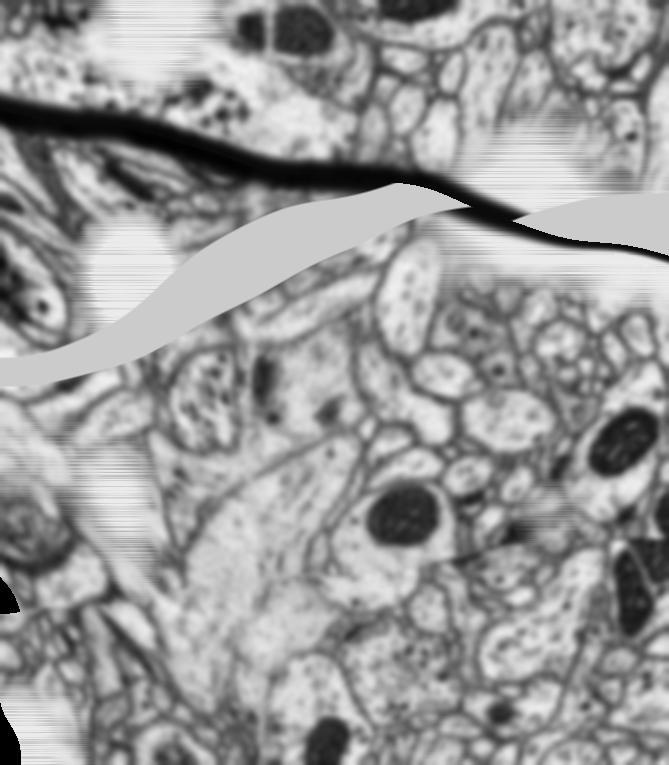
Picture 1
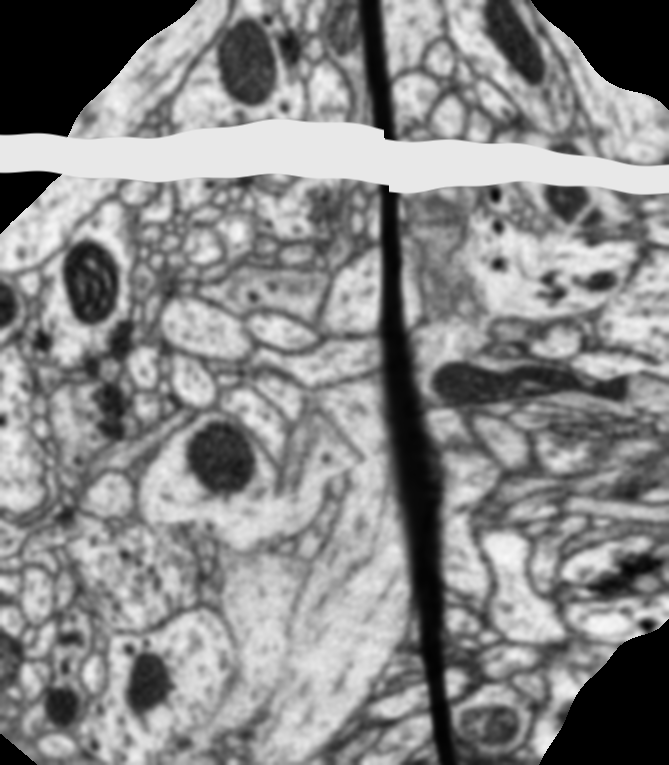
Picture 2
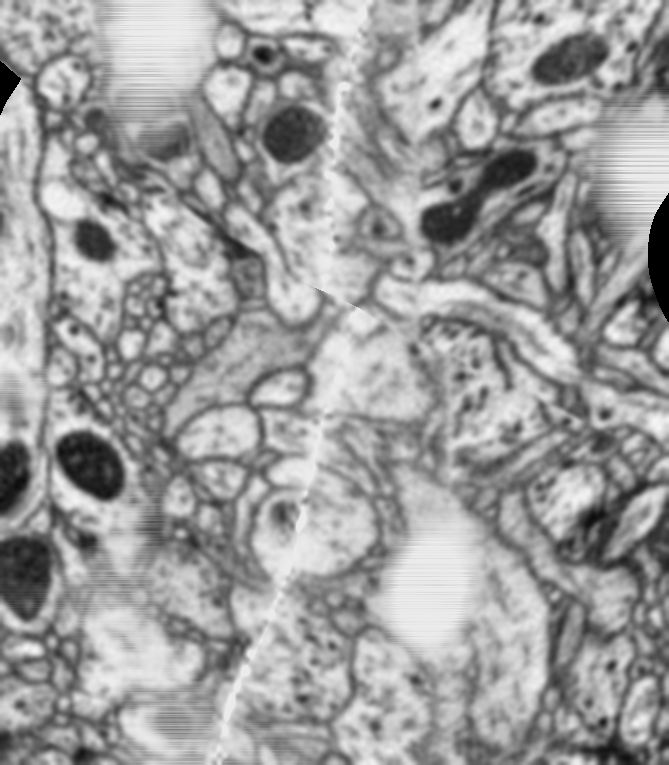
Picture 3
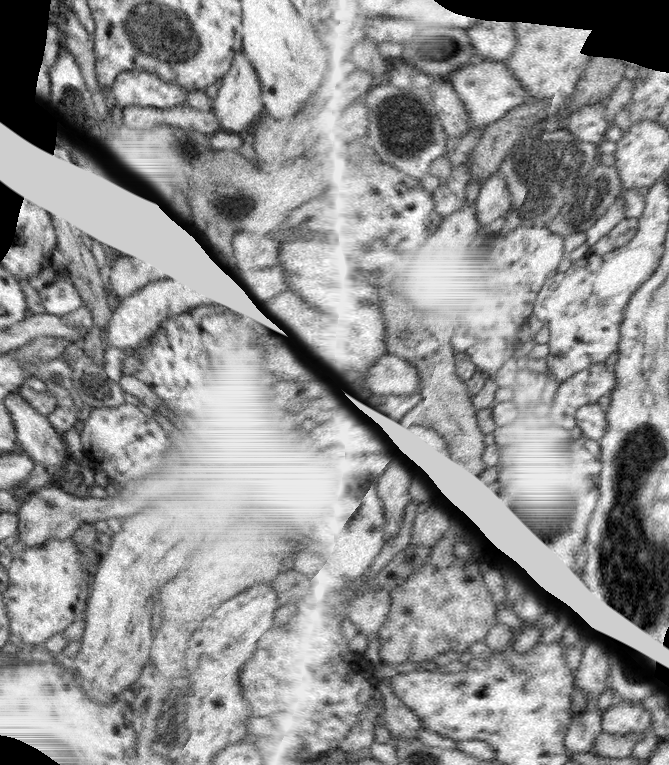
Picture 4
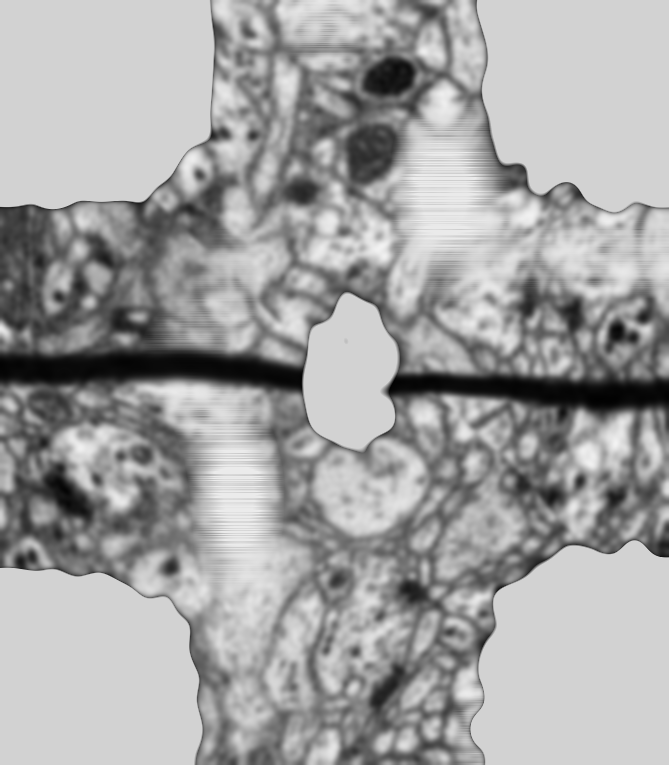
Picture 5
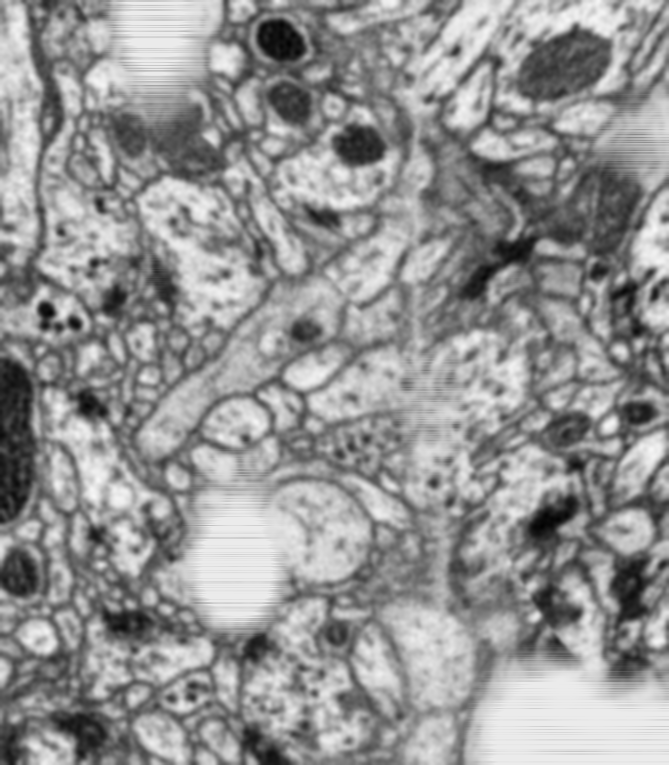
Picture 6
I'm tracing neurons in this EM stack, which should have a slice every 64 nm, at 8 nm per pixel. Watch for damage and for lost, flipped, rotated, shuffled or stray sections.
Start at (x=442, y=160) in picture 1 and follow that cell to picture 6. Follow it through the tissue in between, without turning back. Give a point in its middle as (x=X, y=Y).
(x=229, y=59)

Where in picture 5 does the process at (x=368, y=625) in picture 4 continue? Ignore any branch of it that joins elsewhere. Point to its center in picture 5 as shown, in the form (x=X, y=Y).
(x=420, y=542)

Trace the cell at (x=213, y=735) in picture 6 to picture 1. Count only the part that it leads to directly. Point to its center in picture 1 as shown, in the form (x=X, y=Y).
(x=440, y=764)

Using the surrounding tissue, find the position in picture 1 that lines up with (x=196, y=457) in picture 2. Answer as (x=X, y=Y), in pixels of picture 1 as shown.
(x=419, y=527)

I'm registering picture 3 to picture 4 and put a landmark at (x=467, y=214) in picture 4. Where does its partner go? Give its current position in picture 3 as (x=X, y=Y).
(x=230, y=198)

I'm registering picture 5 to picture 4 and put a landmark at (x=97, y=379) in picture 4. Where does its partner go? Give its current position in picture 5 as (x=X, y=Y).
(x=49, y=399)

